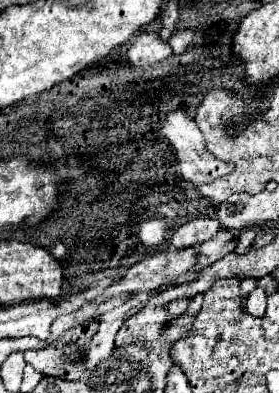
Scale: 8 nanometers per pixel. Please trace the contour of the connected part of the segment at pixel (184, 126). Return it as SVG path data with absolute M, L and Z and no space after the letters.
M173 110L167 114L167 118L163 120L163 136L169 140L175 156L177 156L177 162L179 162L179 168L181 168L181 174L187 182L199 186L199 184L209 184L213 182L215 178L221 178L225 174L231 172L231 166L219 158L215 158L207 146L205 146L205 136L201 134L201 130L197 128L195 120L187 116L185 110Z

